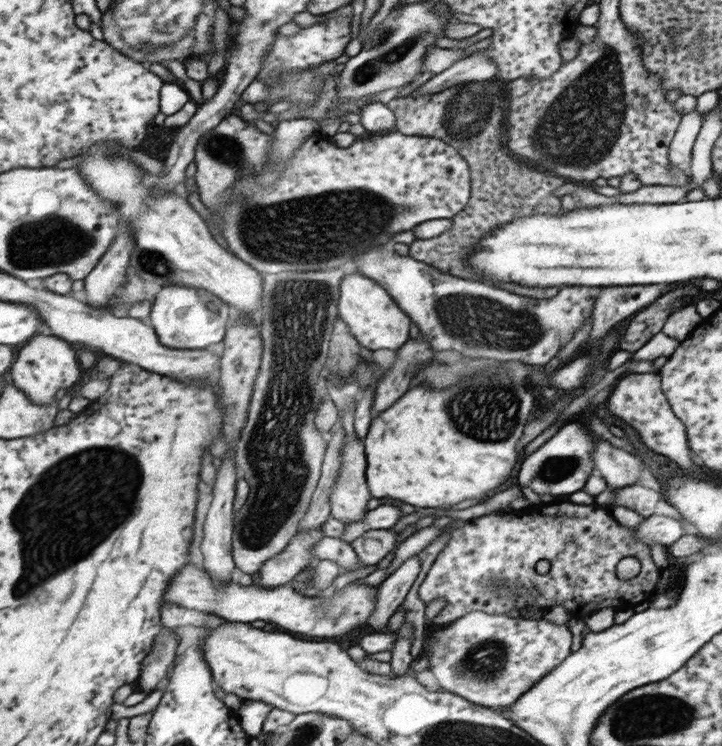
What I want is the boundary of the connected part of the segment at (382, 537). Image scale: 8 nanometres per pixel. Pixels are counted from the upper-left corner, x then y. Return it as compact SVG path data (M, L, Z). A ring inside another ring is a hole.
M369 530L350 542L359 566L377 564L388 552L397 548L397 533L391 530Z

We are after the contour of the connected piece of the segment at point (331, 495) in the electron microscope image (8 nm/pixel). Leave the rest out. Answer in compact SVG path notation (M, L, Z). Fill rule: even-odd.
M345 434L345 441L339 454L339 467L334 484L328 493L330 517L343 524L358 522L365 515L365 504L369 500L368 486L365 486L366 454L363 444L353 436Z

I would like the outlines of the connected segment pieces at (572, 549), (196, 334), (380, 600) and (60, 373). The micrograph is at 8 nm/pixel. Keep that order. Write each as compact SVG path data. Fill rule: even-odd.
M555 500L550 504L530 506L525 511L492 512L475 518L462 528L450 534L447 544L436 554L429 570L425 573L422 583L418 587L418 598L425 604L436 598L445 600L445 606L434 616L431 622L449 626L457 618L471 611L485 611L489 614L507 614L513 606L513 600L523 592L529 596L531 592L543 594L549 604L565 604L569 616L583 619L593 611L601 608L629 610L633 604L647 598L647 592L655 588L659 578L659 570L655 568L649 548L645 543L634 538L634 531L620 526L605 510L593 508L591 505L573 504L568 500ZM627 556L635 557L640 562L637 580L621 580L615 575L618 560ZM545 559L549 561L549 570L545 574L535 572L535 562ZM489 582L499 582L499 590L487 590ZM621 588L621 602L605 602L599 606L601 600L611 600L613 592Z
M165 286L157 289L151 312L151 325L159 335L161 344L169 348L195 350L207 349L223 341L234 313L227 302L209 290L191 286Z
M413 555L388 574L376 588L375 609L367 617L366 624L373 630L381 630L397 607L404 602L420 570L419 556Z
M39 334L20 350L16 362L8 373L9 381L20 387L37 404L54 406L60 395L81 380L81 364L71 343L54 334Z

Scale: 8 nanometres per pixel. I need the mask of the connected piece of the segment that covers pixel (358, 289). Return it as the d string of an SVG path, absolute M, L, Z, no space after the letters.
M356 271L341 278L339 289L338 315L360 346L371 351L381 348L395 351L408 342L411 319L397 307L384 287Z

